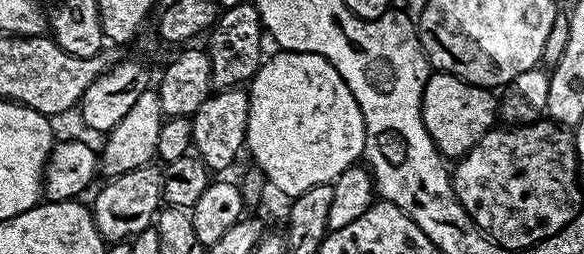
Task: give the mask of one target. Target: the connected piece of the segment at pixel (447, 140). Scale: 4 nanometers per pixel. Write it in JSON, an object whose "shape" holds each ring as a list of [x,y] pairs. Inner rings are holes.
{"shape":[[[434,70],[423,89],[421,116],[438,151],[456,161],[466,155],[488,131],[494,130],[499,119],[498,102],[498,96],[490,88],[469,83],[446,71]]]}

